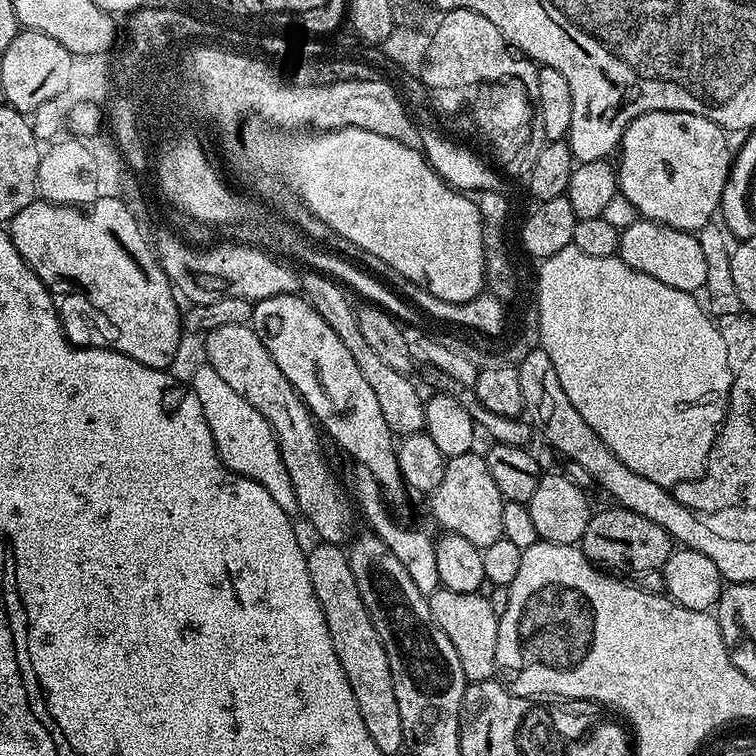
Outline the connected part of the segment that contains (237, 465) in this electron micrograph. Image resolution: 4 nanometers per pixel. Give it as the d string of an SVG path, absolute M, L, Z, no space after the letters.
M206 362L201 363L201 368L193 374L190 387L198 402L202 402L202 414L210 426L220 461L239 476L258 482L258 486L268 491L270 498L274 498L284 512L295 513L298 507L294 486L290 482L290 474L286 474L270 422L254 406L250 406L246 398L234 394L234 390L230 390L230 386L226 386L226 382L222 382L222 378L218 378Z

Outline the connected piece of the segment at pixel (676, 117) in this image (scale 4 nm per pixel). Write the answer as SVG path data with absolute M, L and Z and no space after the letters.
M643 112L628 123L624 136L618 145L618 192L625 196L639 215L667 228L683 232L699 233L700 229L713 223L720 207L722 188L733 164L733 149L728 149L729 137L725 129L698 114L685 112Z

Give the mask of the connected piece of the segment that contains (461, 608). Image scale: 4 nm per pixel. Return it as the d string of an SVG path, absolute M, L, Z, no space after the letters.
M436 586L433 592L427 593L430 614L450 638L450 646L458 650L458 658L462 662L462 674L465 681L477 684L483 680L490 680L496 676L496 655L498 654L498 626L500 617L498 608L491 604L480 592L458 594L458 590L450 590L443 586Z

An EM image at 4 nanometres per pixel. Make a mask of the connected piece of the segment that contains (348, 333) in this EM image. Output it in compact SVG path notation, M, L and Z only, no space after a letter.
M304 270L299 273L299 278L300 292L304 299L314 310L318 310L318 314L322 314L326 326L330 326L330 330L334 330L334 334L342 338L342 343L345 344L346 350L350 350L354 362L358 362L358 370L362 370L362 378L366 378L366 382L374 390L374 395L378 398L378 406L382 406L382 418L386 418L393 434L403 438L424 431L424 400L416 393L417 385L415 383L412 385L405 373L386 366L386 362L382 362L382 358L378 358L376 351L368 345L366 338L362 338L356 308L348 301L349 293L336 280L323 272Z

